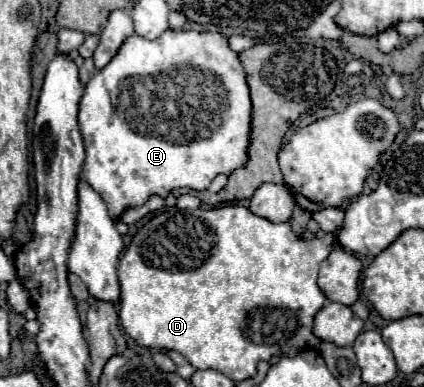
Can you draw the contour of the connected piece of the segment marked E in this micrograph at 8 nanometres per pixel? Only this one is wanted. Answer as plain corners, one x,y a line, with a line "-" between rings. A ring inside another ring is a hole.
167,29
161,37
157,37
153,41
131,35
123,41
123,45
115,53
115,57
87,81
83,97
79,101
77,121
79,121
81,137
85,139
85,153
87,153
85,165
83,165
83,179
103,197
105,205
109,207
109,215
113,219
117,219
121,215
121,209
125,209
125,205
141,205
141,201
147,201
151,195
167,197
177,187
189,187
189,189
197,189
197,191
207,189
215,175
219,175
219,173
231,175
235,169
245,165
245,149
249,147
249,117
251,117
251,97
249,97
249,87
245,85
245,71
241,69
239,55
227,47
227,39
221,33

